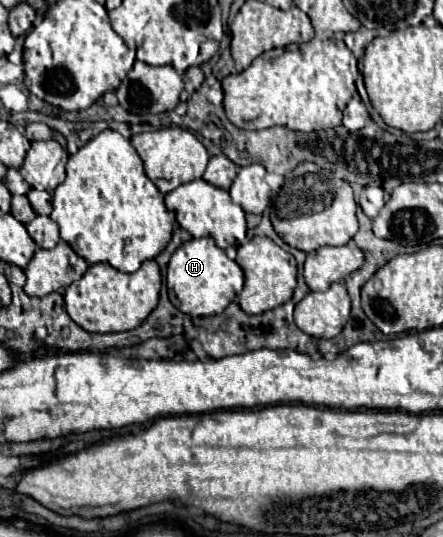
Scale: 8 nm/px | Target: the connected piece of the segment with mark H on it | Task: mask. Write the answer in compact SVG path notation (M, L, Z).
M192 238L184 242L170 258L166 275L167 287L174 290L180 300L180 312L188 316L214 316L222 314L224 308L240 294L244 284L242 268L226 256L216 242L206 238Z

